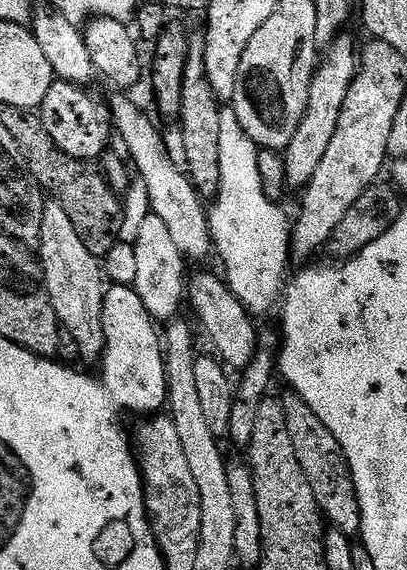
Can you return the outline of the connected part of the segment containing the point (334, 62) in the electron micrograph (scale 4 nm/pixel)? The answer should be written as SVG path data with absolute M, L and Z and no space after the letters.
M341 35L327 46L325 55L317 64L316 74L310 83L310 97L306 107L306 115L302 123L298 123L298 131L294 131L294 139L290 139L287 149L283 150L284 166L289 186L307 187L314 171L318 171L318 163L326 156L330 147L330 139L334 139L334 131L338 131L338 119L342 115L342 107L346 103L346 95L350 91L352 81L358 68L358 44L352 37Z

